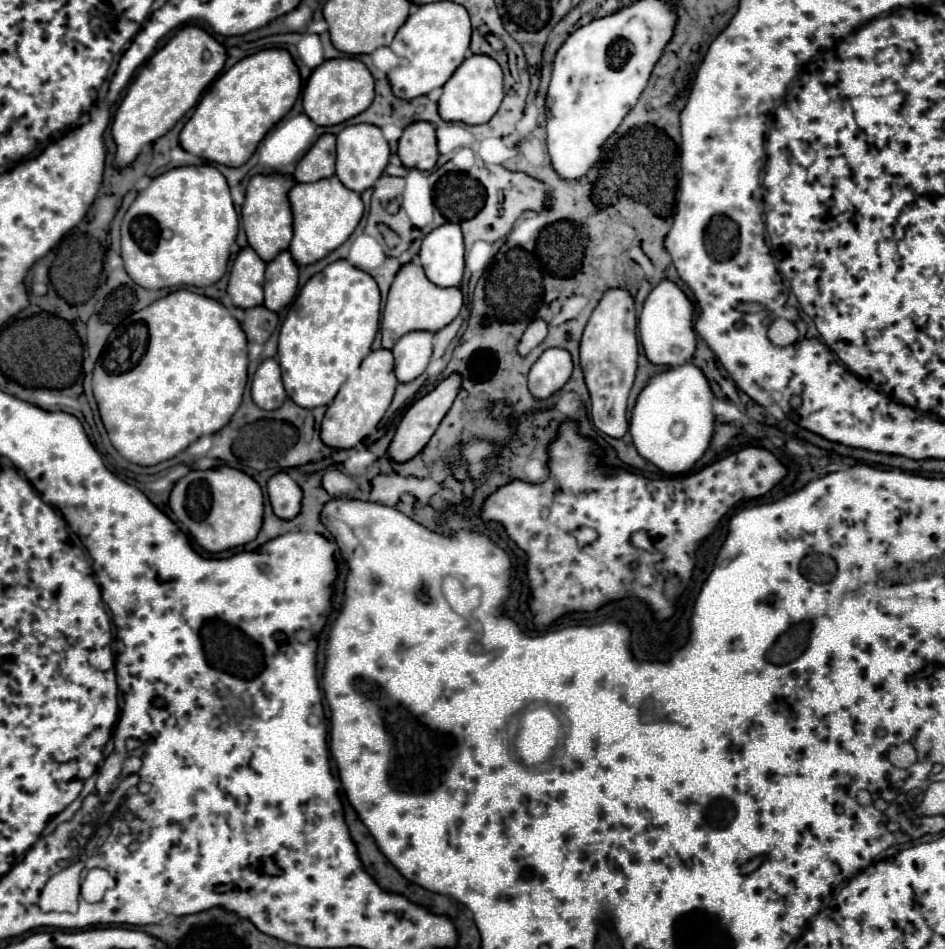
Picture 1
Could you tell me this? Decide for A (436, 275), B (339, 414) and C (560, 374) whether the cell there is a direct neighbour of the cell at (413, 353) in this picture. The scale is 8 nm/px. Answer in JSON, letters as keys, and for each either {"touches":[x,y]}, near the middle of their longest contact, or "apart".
{"A":"apart","B":{"touches":[393,366]},"C":"apart"}

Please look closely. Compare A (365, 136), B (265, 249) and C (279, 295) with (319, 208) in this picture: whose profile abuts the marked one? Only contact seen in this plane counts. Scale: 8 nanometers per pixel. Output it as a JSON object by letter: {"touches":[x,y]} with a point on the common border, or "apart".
{"A":{"touches":[346,186]},"B":{"touches":[292,214]},"C":{"touches":[293,257]}}

